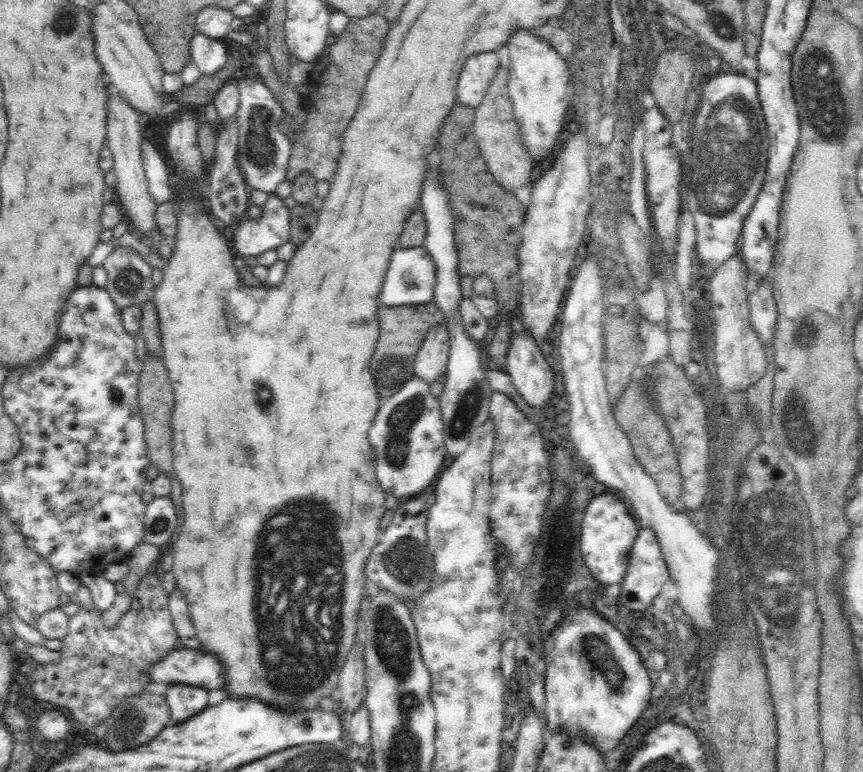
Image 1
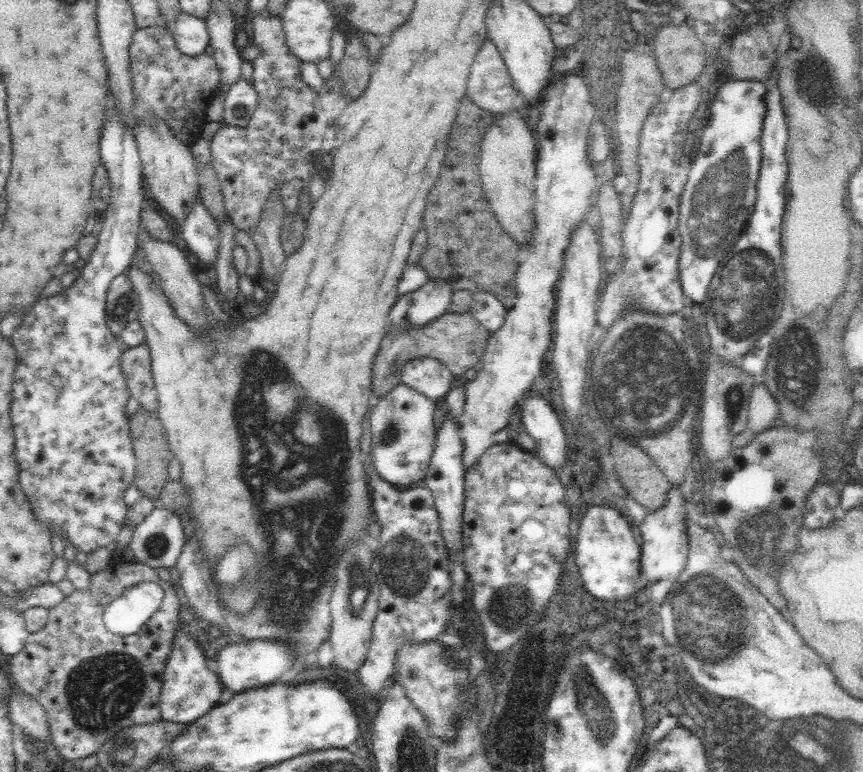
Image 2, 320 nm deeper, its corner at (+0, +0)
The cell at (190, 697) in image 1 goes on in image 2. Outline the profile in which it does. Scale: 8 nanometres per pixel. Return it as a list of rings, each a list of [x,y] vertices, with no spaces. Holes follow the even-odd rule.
[[[178,626],[163,674],[159,700],[163,719],[180,724],[195,721],[218,704],[223,688],[224,686],[218,675],[208,668],[204,649],[202,649],[200,642],[184,632],[184,628]]]

